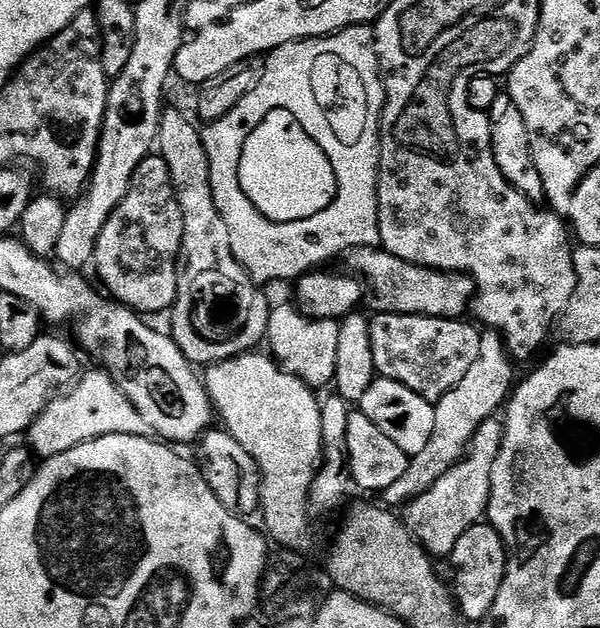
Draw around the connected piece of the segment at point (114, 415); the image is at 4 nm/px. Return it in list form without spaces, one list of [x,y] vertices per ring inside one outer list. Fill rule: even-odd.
[[[104,369],[85,373],[66,391],[52,397],[45,411],[27,429],[29,448],[39,458],[54,457],[80,443],[110,434],[150,437],[153,429]]]

